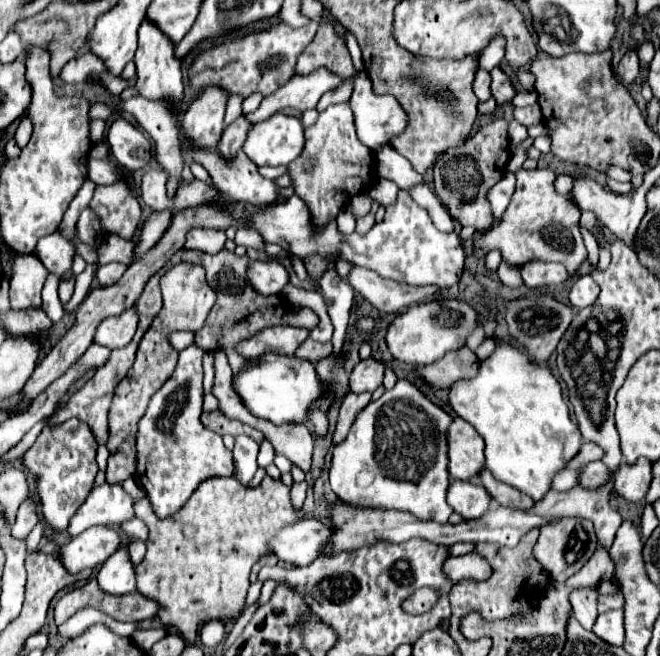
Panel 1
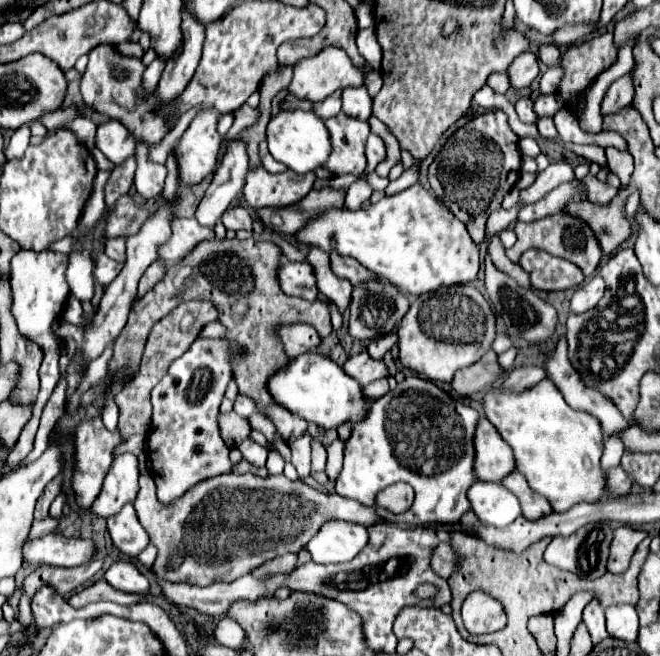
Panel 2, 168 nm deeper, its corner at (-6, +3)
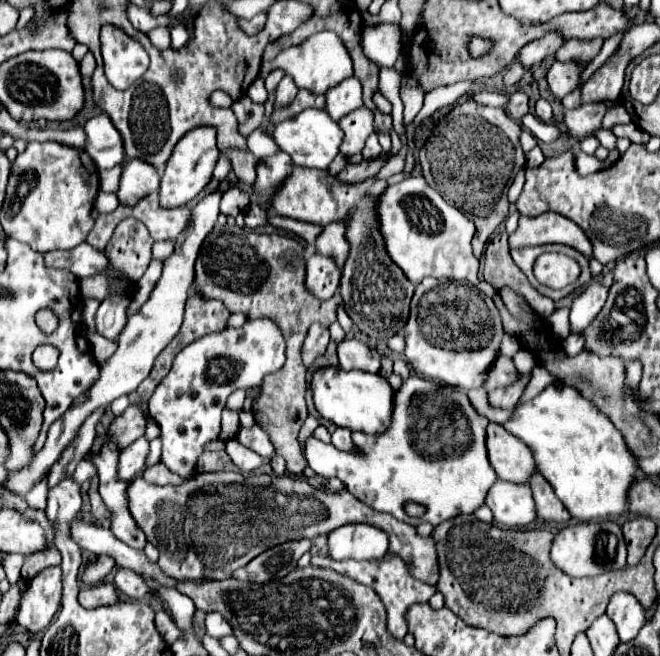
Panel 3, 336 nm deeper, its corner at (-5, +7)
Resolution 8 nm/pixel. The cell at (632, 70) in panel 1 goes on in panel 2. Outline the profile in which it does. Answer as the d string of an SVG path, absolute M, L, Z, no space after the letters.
M619 77L615 83L609 85L609 89L605 91L605 97L601 101L601 115L611 115L617 113L619 109L625 109L627 105L631 105L633 101L633 85L631 85L631 77Z

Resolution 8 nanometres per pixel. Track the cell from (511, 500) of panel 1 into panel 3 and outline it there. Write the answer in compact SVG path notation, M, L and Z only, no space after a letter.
M534 473L528 481L532 495L534 495L534 503L536 503L536 515L544 521L558 521L558 523L568 523L570 515L566 513L566 507L562 505L562 501L558 501L558 497L554 495L552 487L548 481L544 481L542 475Z

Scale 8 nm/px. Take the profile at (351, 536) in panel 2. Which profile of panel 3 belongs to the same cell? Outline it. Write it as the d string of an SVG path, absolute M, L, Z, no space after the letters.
M368 523L342 525L328 533L328 555L332 559L378 559L388 551L388 537Z

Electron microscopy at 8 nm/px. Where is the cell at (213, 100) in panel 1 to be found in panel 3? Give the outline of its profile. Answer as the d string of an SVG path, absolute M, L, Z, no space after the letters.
M194 127L190 129L174 147L170 161L166 163L166 171L160 181L160 203L164 207L180 207L192 201L212 179L212 171L218 159L216 147L216 129L214 127Z

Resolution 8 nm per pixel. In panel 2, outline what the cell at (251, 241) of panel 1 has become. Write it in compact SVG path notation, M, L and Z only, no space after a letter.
M237 205L237 207L231 207L223 213L221 217L221 223L227 227L227 229L233 229L233 231L239 231L239 229L245 229L245 231L251 231L251 211L245 207L245 205Z

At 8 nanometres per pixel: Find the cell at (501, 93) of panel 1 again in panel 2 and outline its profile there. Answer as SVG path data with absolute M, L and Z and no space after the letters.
M533 51L521 53L509 67L509 77L511 77L511 87L513 89L523 89L533 83L533 79L539 75L539 59Z

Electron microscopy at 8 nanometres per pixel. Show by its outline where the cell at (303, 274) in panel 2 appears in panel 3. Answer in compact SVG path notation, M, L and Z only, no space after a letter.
M312 253L306 259L306 289L318 299L330 299L340 281L340 269L330 261L330 257L322 257L320 253Z

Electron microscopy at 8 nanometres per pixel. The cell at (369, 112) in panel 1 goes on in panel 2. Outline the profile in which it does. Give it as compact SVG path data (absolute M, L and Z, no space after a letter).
M365 87L343 89L341 101L343 101L341 111L345 115L355 117L355 119L363 119L363 121L367 121L371 117L371 97Z

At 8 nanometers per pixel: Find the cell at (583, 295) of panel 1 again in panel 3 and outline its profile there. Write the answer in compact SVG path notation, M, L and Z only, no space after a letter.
M592 281L570 305L570 325L572 325L572 333L580 333L582 329L586 329L586 325L592 323L592 319L600 313L604 301L606 301L608 289L598 283Z

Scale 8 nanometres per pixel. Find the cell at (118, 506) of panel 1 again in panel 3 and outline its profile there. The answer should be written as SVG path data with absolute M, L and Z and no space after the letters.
M140 437L140 439L134 441L130 447L126 447L126 449L120 453L118 479L128 483L128 481L132 481L138 473L142 473L146 453L148 453L148 441L146 441L144 437Z

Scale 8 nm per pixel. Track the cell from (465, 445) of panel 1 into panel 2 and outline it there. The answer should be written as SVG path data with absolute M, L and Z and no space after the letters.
M481 419L475 433L475 473L481 481L503 481L507 473L515 471L515 455L513 449L499 437L499 431L487 421Z

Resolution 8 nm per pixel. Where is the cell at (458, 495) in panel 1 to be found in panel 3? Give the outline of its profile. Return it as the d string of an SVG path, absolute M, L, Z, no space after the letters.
M498 479L486 495L486 505L490 507L494 521L508 527L524 527L536 519L534 499L526 483L508 483Z

